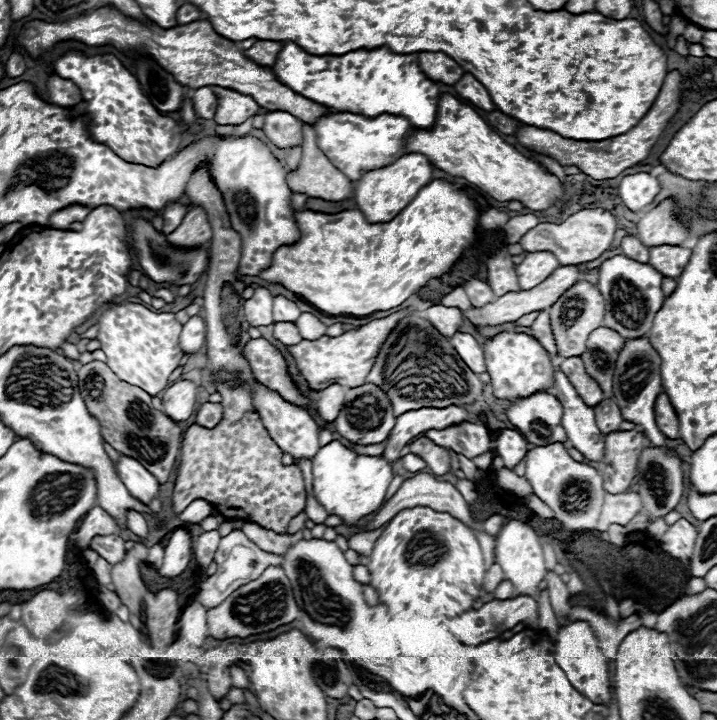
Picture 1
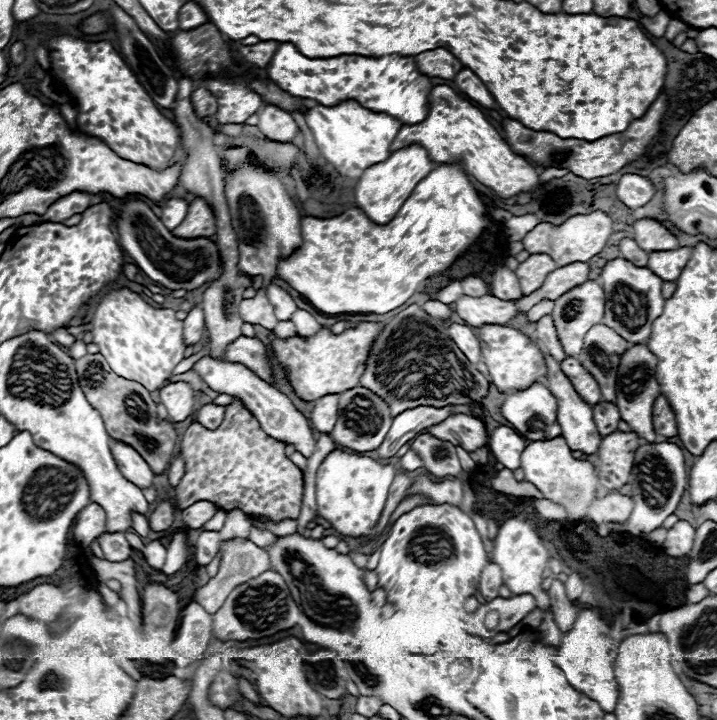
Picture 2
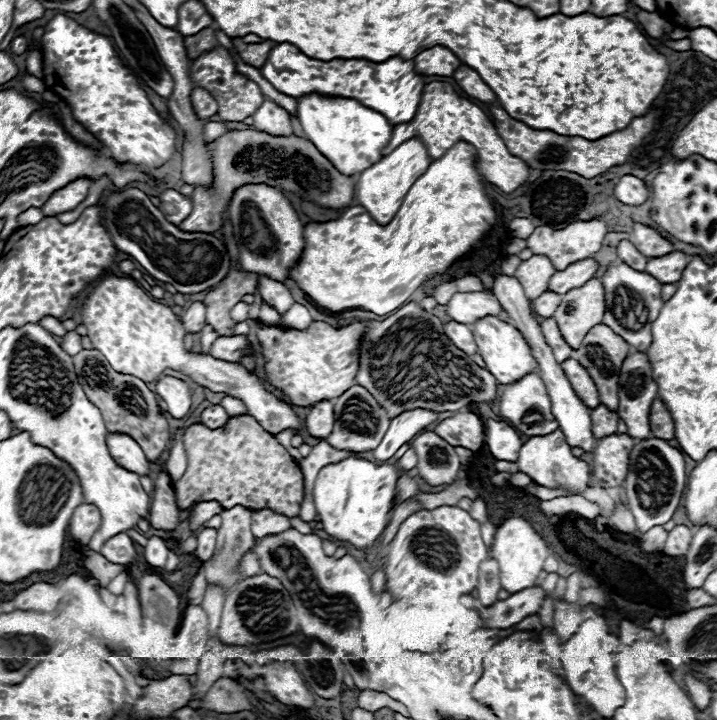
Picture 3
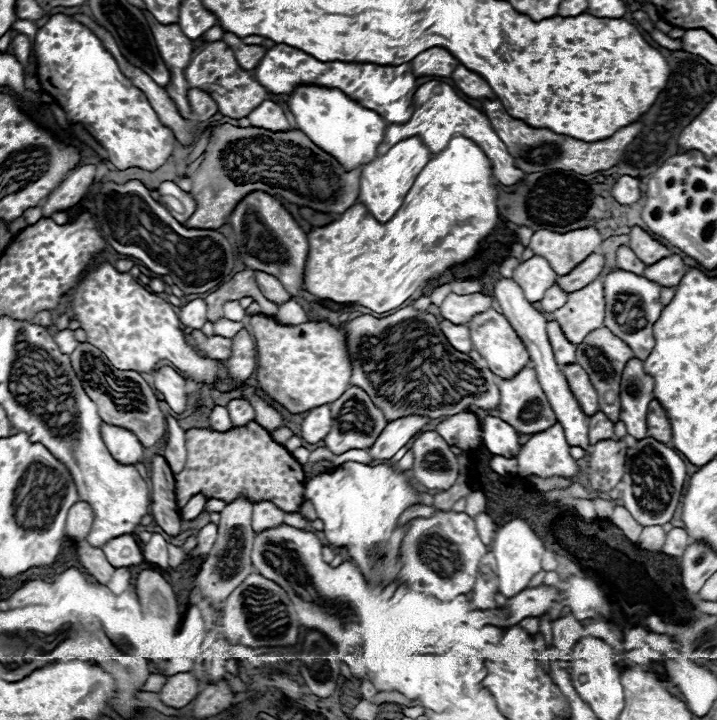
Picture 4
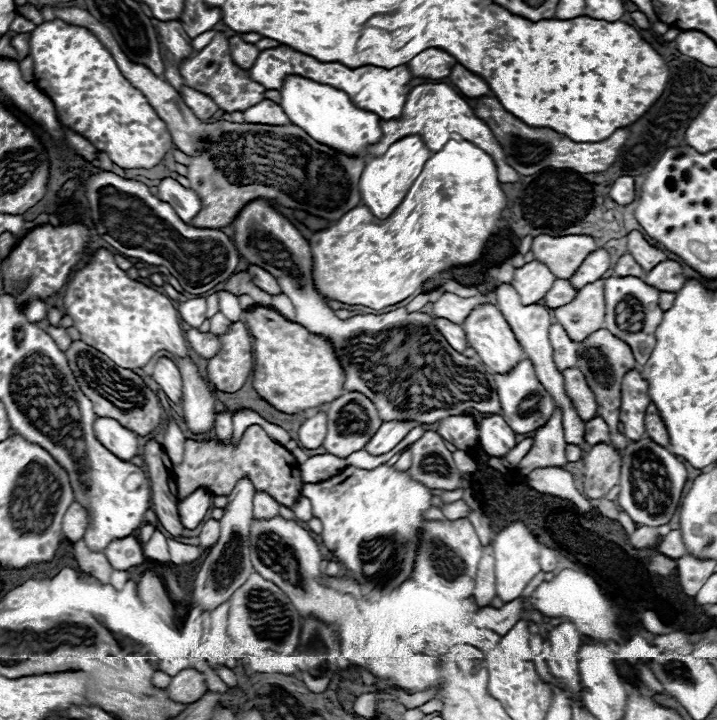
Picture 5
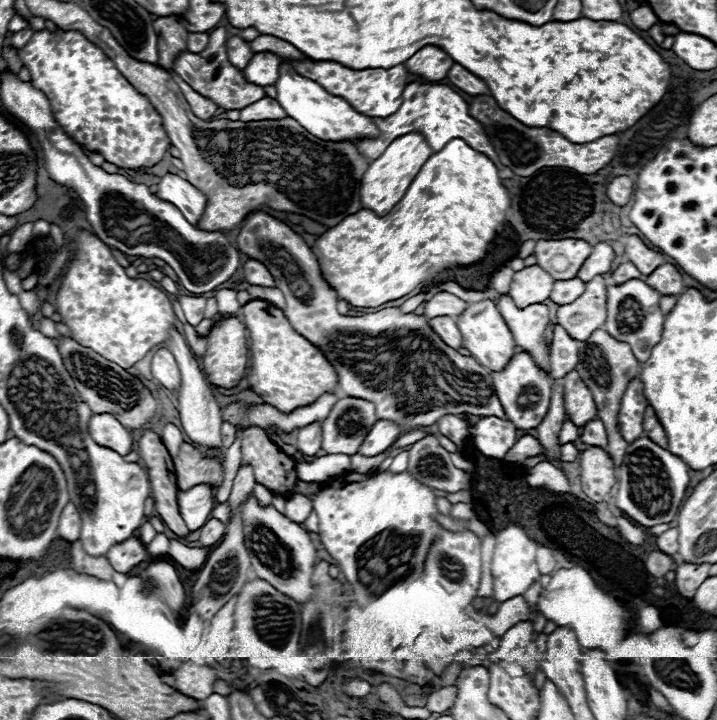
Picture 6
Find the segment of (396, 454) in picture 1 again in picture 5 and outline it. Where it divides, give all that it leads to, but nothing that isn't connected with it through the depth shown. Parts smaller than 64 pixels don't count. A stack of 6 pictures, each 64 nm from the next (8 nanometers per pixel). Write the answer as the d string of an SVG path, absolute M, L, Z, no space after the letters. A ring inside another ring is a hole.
M392 420L392 422L384 422L378 430L378 434L374 434L374 438L364 446L364 450L372 456L380 456L380 454L386 454L390 452L396 444L400 444L400 440L406 438L406 434L416 428L418 422L398 422L398 420Z

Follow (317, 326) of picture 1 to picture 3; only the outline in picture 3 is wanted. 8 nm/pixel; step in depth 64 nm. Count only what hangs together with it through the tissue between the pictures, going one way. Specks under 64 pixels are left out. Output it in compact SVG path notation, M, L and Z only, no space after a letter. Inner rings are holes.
M294 304L286 314L280 316L280 324L288 324L294 330L308 330L312 322L310 312L302 304Z

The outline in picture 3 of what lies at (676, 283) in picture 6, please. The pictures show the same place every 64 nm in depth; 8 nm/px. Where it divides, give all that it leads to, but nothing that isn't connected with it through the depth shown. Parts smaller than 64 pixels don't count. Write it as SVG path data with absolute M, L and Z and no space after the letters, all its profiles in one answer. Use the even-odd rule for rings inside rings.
M676 250L658 258L650 258L646 264L646 272L654 274L654 278L658 278L662 284L674 284L680 280L686 264L688 264L688 256Z

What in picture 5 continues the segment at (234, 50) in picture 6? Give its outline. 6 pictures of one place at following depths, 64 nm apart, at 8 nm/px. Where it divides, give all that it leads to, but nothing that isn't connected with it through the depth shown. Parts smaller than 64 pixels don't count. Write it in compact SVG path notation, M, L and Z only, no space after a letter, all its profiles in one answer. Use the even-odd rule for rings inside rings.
M230 36L228 44L230 44L232 60L244 70L248 70L256 62L256 58L260 56L260 50L254 44L246 44L240 36Z

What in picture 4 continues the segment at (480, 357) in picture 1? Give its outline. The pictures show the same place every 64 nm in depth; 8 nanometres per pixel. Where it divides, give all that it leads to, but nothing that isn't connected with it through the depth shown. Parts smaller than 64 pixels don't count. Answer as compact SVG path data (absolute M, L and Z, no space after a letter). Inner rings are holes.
M442 320L440 326L442 326L442 332L446 334L448 342L450 342L458 352L468 354L470 350L474 350L472 340L470 340L470 330L468 330L466 326L462 326L462 324L452 324L450 320Z

